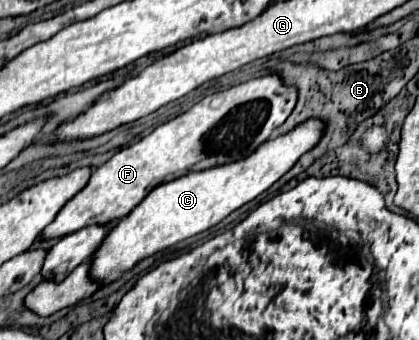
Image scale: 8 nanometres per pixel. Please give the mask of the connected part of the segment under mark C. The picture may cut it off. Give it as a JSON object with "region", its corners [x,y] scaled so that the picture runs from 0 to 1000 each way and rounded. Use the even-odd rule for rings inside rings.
{"region":[[[740,347],[687,394],[635,412],[592,465],[477,506],[453,506],[434,524],[420,524],[415,535],[377,547],[329,600],[329,618],[315,618],[301,641],[291,641],[282,665],[272,665],[267,682],[248,700],[243,724],[220,753],[220,818],[229,818],[239,835],[272,829],[329,765],[516,665],[549,624],[640,559],[711,476],[716,459],[759,429],[778,394],[778,371],[783,365],[773,353]]]}

